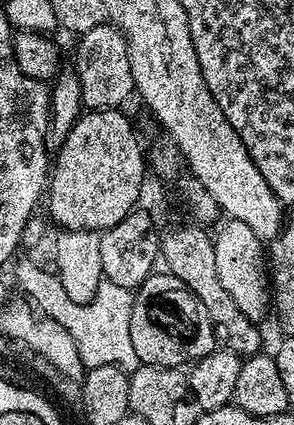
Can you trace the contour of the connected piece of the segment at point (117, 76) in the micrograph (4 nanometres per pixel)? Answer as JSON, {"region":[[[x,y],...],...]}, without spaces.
{"region":[[[103,24],[102,26],[94,26],[90,31],[83,33],[79,37],[80,45],[76,48],[76,65],[74,65],[74,71],[77,76],[78,82],[81,84],[81,98],[83,100],[83,107],[88,110],[116,110],[121,107],[120,103],[127,98],[128,95],[133,95],[136,83],[132,77],[132,67],[130,66],[130,54],[128,53],[128,43],[119,28],[113,28],[110,24]]]}

